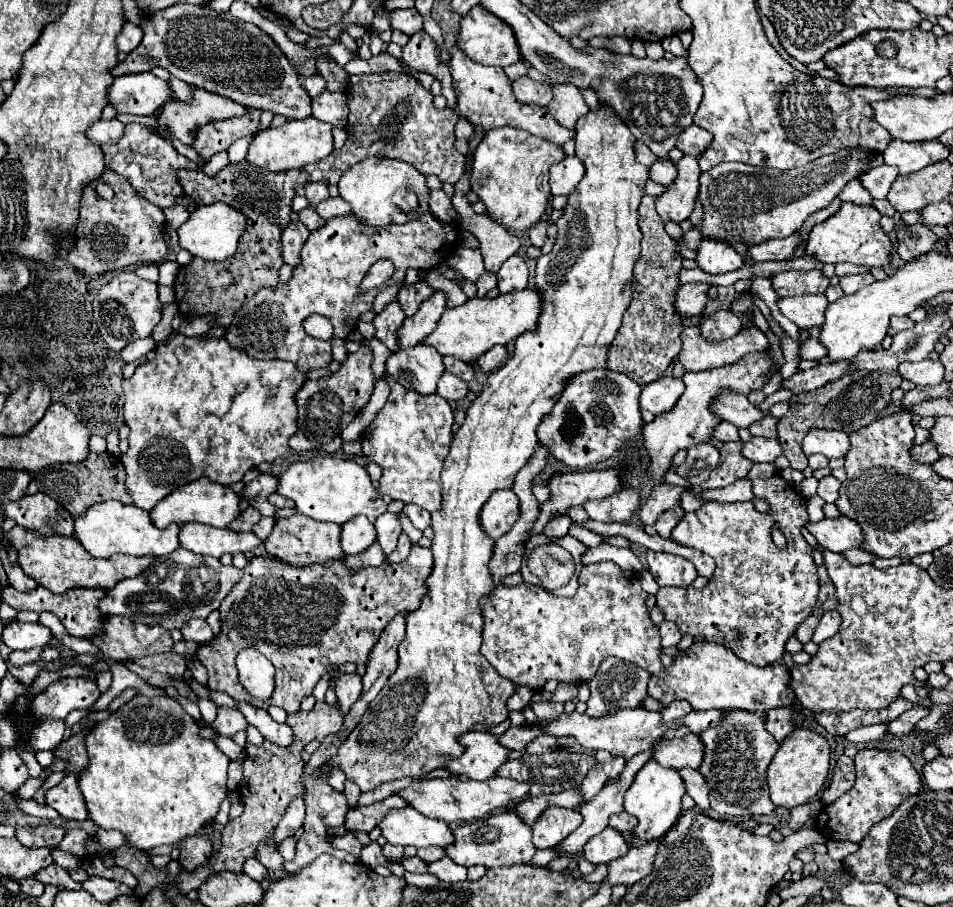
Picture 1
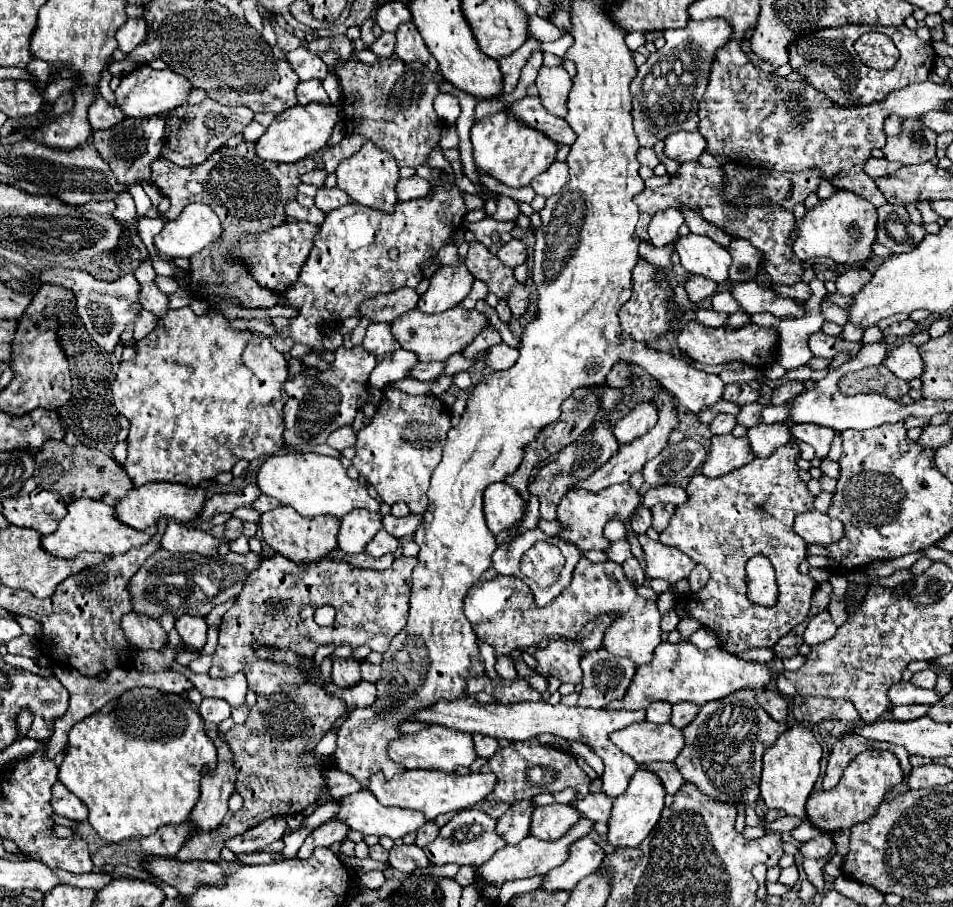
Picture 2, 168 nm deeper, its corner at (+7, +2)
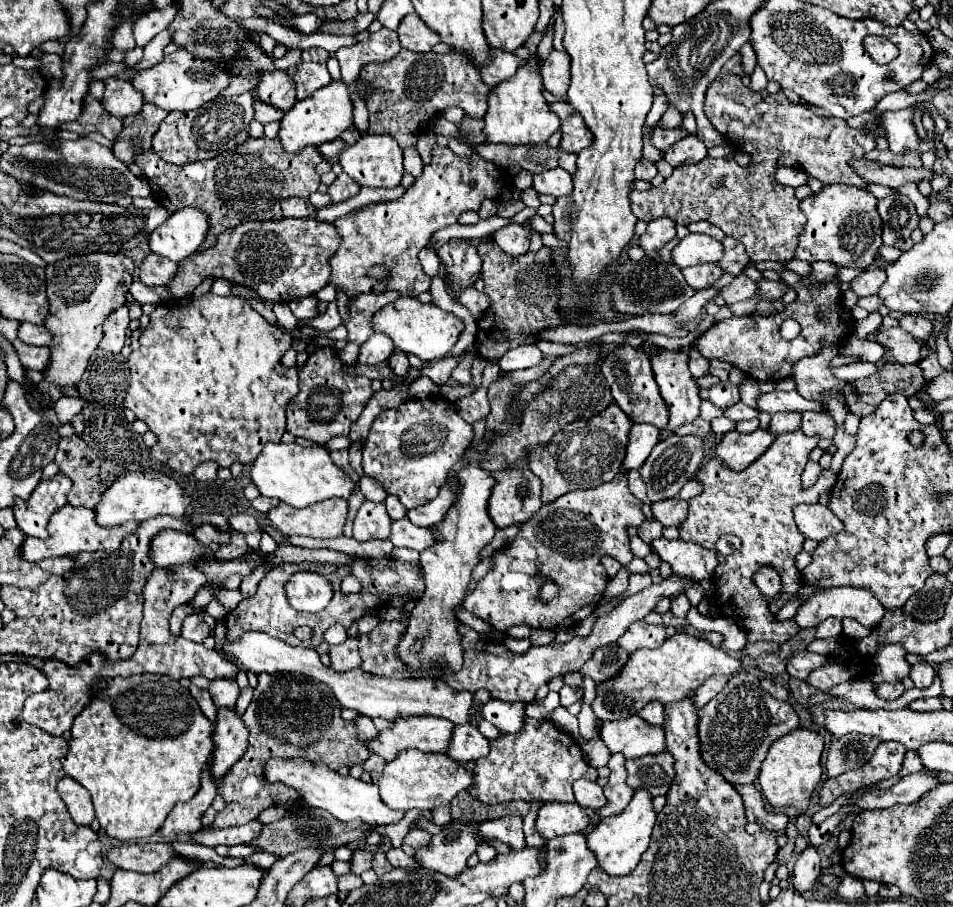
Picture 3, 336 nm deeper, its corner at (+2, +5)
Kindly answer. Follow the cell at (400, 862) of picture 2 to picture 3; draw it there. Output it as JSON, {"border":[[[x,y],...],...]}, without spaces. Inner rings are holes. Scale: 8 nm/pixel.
{"border":[[[412,829],[406,837],[404,837],[404,843],[402,843],[402,851],[406,853],[406,855],[416,855],[416,851],[420,849],[420,847],[424,847],[424,845],[428,845],[428,841],[432,839],[432,835],[428,835],[426,831],[422,831],[422,829]]]}

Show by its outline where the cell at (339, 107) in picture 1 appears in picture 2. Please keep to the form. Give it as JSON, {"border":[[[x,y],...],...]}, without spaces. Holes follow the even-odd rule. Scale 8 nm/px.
{"border":[[[307,80],[297,84],[297,100],[299,104],[309,104],[309,102],[323,102],[329,104],[329,96],[321,86],[321,80]]]}

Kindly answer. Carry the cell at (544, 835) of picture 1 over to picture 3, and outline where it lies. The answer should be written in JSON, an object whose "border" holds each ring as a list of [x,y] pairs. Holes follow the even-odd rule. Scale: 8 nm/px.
{"border":[[[544,803],[536,819],[536,829],[546,841],[568,833],[582,833],[588,825],[590,819],[578,803]]]}

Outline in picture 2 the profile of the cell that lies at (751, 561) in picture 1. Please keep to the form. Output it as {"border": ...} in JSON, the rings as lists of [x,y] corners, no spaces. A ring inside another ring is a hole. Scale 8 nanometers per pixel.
{"border":[[[787,442],[769,458],[755,458],[731,474],[719,478],[695,474],[685,488],[687,502],[677,506],[669,526],[661,532],[659,540],[663,544],[681,548],[711,572],[707,586],[689,596],[687,608],[679,616],[701,620],[705,628],[717,634],[727,652],[771,648],[807,618],[815,582],[811,576],[799,574],[799,564],[807,556],[807,544],[793,532],[793,518],[809,512],[815,496],[809,492],[807,482],[799,480],[799,454],[801,450]],[[757,554],[767,556],[779,572],[779,602],[771,608],[753,604],[745,594],[745,564]]]}

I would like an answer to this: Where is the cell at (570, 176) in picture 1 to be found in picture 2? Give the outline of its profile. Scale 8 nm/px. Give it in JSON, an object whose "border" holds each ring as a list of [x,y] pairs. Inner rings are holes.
{"border":[[[553,162],[543,174],[539,174],[537,178],[533,178],[531,188],[535,190],[535,194],[539,196],[553,196],[557,194],[569,180],[569,168],[565,162]]]}

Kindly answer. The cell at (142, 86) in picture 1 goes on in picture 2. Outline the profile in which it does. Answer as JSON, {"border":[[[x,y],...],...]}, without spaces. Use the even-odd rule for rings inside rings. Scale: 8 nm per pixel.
{"border":[[[143,64],[135,68],[131,74],[125,74],[121,78],[119,88],[115,90],[115,98],[117,98],[117,106],[125,112],[125,116],[147,118],[147,116],[161,116],[177,106],[185,106],[191,88],[193,84],[181,74],[175,74],[171,68],[153,70],[149,64]]]}

